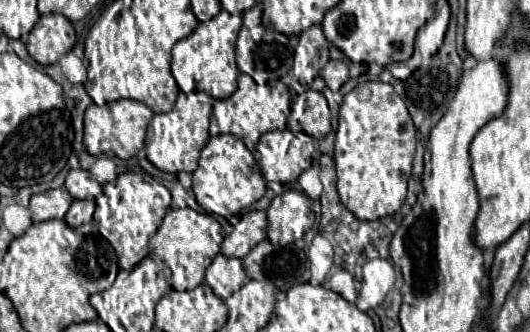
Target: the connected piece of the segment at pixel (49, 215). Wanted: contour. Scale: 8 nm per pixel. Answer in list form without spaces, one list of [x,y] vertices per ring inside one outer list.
[[[65,187],[33,195],[31,205],[29,205],[31,219],[33,223],[41,223],[49,219],[63,219],[71,203],[73,203],[73,197],[67,193]]]

